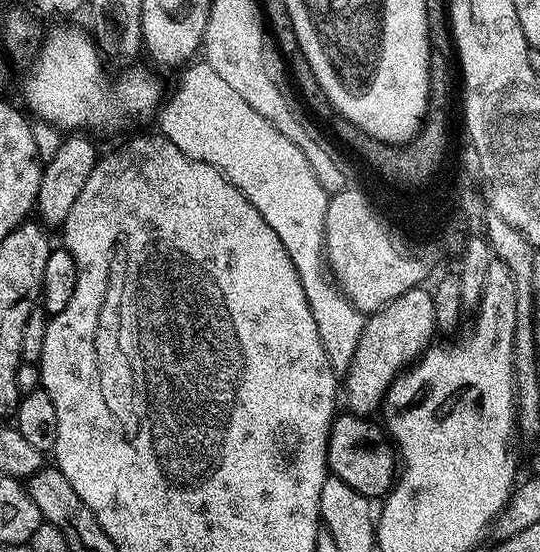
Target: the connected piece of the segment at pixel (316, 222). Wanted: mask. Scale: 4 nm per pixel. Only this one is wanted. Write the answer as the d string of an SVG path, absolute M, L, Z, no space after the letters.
M191 63L182 70L183 78L175 89L175 94L162 102L157 114L158 132L168 137L182 153L200 161L207 157L207 117L215 117L215 109L231 109L231 117L251 133L251 153L247 153L247 181L239 181L239 190L261 211L265 223L273 227L277 239L285 247L297 275L301 279L301 287L305 287L305 299L309 299L309 307L313 311L313 319L317 321L317 331L321 335L321 343L331 360L336 374L346 374L349 363L353 363L353 351L357 351L357 339L361 339L365 315L335 284L331 270L325 260L325 215L329 200L328 190L313 175L313 167L213 67L206 63Z

